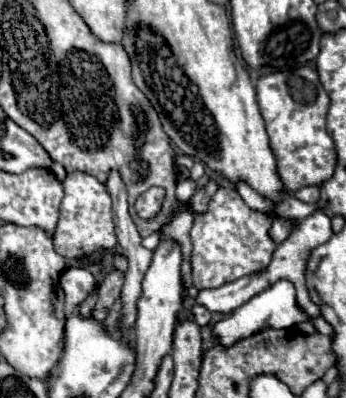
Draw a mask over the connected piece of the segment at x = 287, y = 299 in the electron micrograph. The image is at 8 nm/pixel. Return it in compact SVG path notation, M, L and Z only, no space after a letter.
M278 280L274 286L270 286L270 290L256 294L250 302L246 302L242 308L234 310L228 318L216 322L212 326L216 338L220 340L222 346L232 346L234 342L238 342L240 338L246 338L266 326L274 326L274 328L292 328L294 324L306 320L306 314L298 310L298 302L296 302L296 290L294 284L288 280Z

